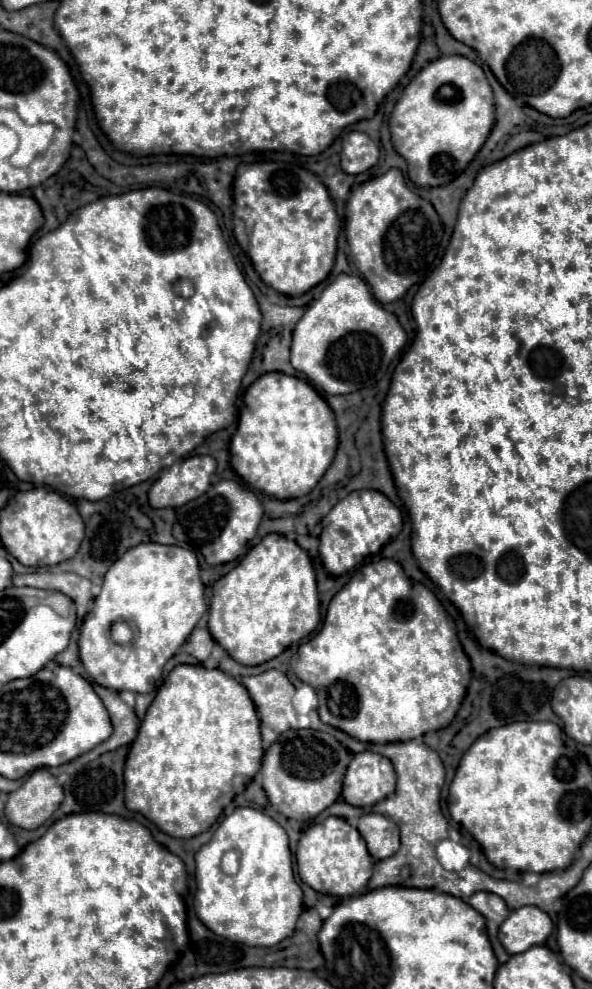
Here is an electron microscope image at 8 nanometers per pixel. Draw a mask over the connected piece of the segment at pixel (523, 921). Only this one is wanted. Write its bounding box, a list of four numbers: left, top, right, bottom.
[499,905,553,953]

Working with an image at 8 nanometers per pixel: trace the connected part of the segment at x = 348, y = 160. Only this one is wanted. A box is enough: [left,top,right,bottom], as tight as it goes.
[341,131,379,175]

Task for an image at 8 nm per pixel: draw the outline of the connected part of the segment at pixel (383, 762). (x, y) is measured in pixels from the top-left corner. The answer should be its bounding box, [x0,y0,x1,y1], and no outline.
[343,751,395,807]

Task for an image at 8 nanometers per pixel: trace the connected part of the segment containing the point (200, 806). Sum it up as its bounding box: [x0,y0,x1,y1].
[125,665,261,839]

